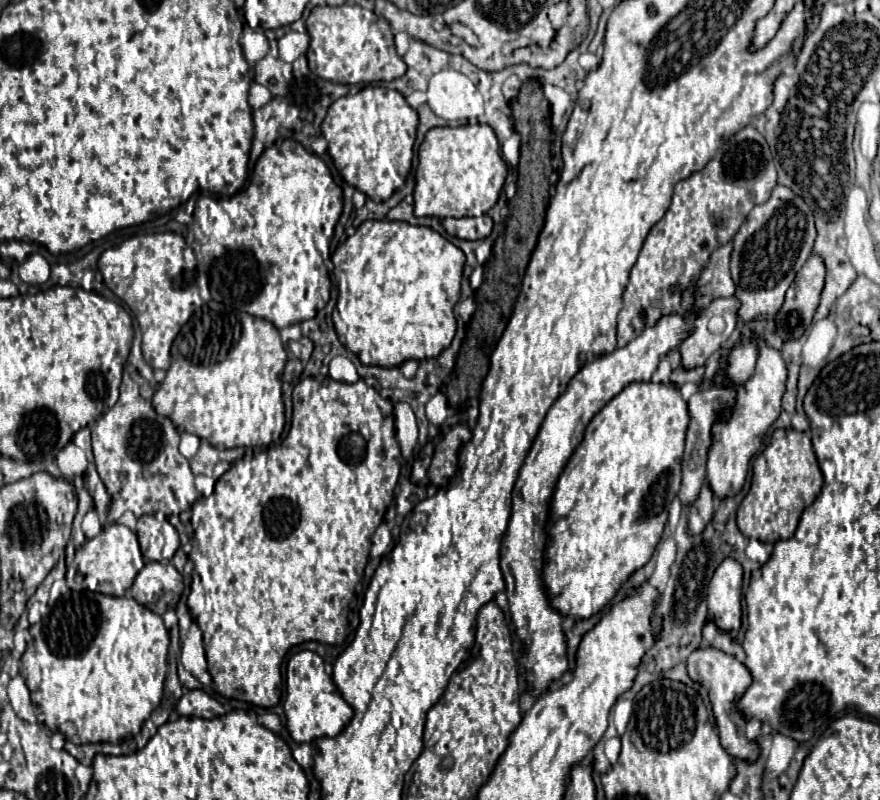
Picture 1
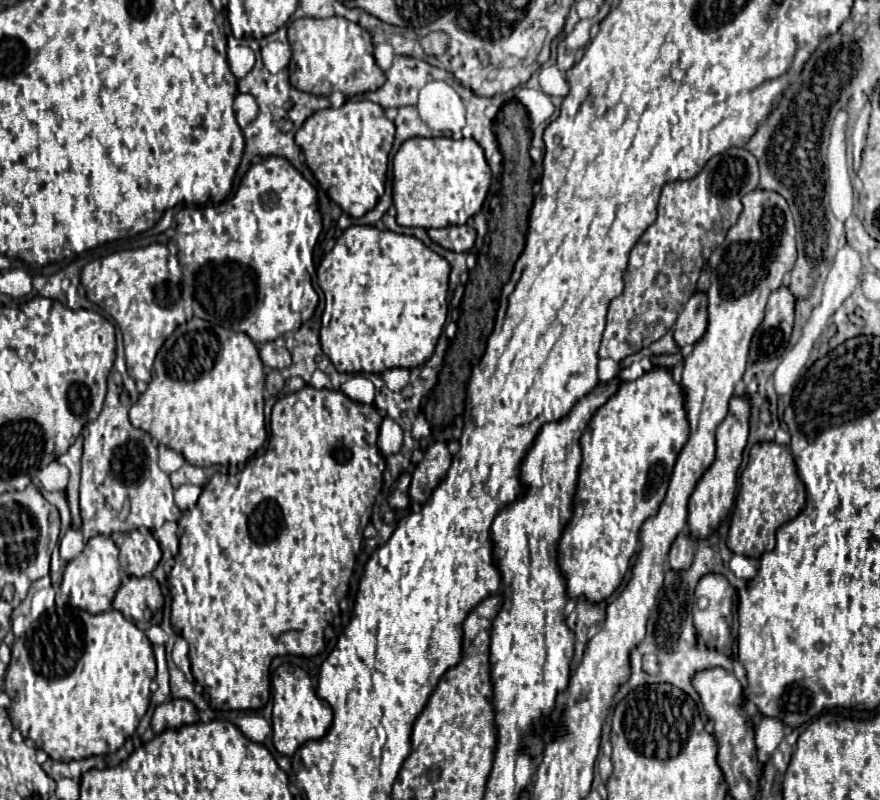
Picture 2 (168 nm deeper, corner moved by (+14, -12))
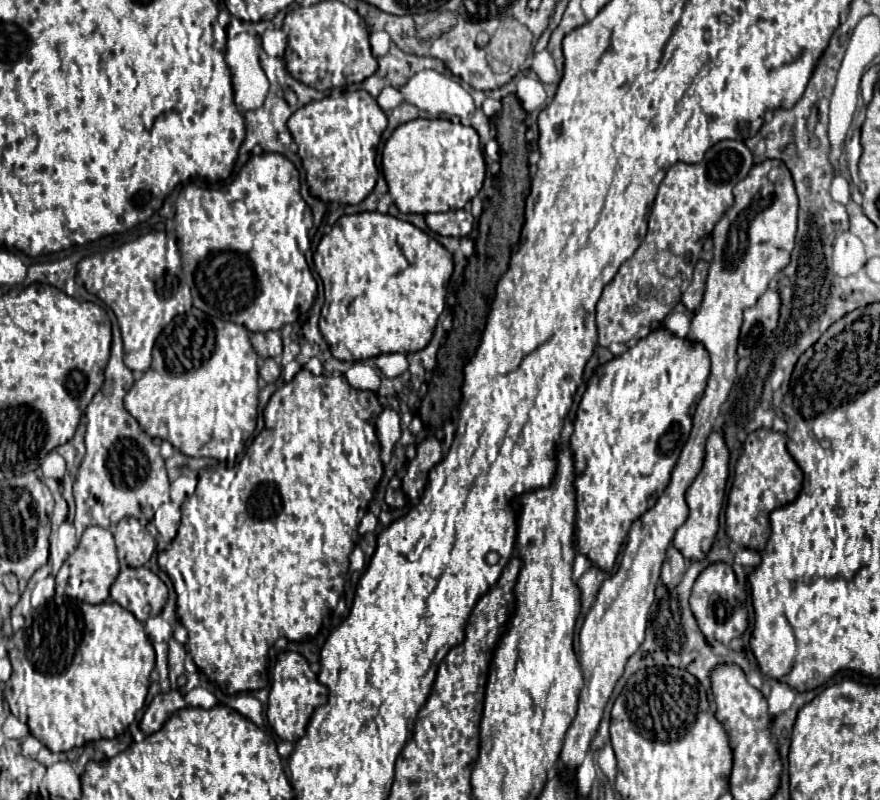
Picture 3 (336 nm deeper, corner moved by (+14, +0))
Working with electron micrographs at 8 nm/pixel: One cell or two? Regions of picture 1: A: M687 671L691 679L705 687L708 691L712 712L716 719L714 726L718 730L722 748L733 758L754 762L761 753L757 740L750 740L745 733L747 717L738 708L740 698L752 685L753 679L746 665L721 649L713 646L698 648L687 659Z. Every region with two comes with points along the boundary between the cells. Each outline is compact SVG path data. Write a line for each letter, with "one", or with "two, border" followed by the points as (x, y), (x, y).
A: one

